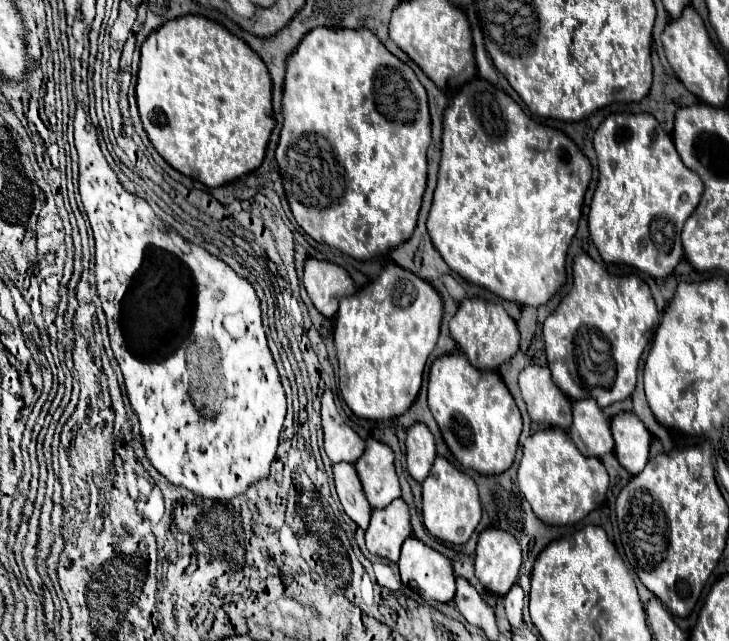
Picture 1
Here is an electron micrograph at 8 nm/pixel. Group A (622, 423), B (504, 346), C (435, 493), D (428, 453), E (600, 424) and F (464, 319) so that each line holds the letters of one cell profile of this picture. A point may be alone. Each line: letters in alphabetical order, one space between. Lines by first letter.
A
B F
C
D
E

